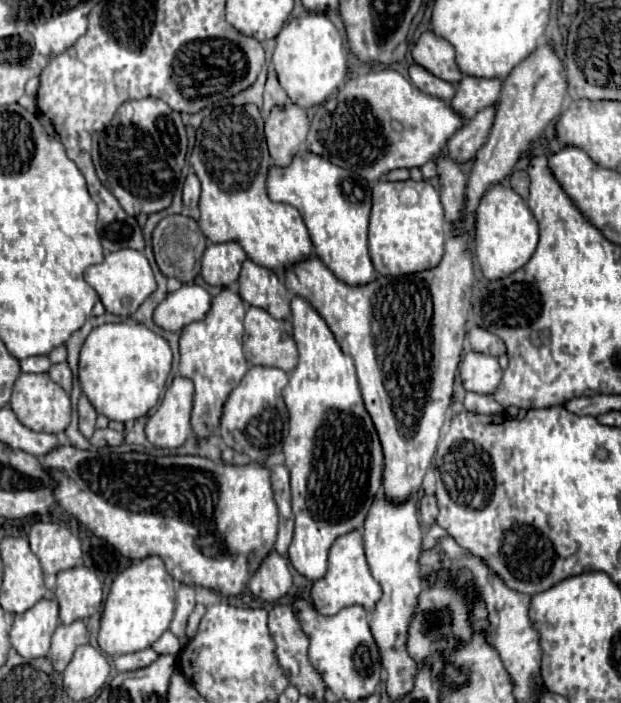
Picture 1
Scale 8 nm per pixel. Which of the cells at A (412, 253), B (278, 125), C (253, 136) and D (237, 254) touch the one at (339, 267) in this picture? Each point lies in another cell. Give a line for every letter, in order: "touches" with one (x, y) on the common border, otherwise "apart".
A: touches (367, 232)
B: touches (289, 163)
C: touches (290, 205)
D: apart

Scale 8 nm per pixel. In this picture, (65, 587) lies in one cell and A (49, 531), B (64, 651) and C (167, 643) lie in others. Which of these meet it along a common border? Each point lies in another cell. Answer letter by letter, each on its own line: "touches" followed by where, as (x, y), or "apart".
A: touches (65, 569)
B: touches (67, 624)
C: apart

